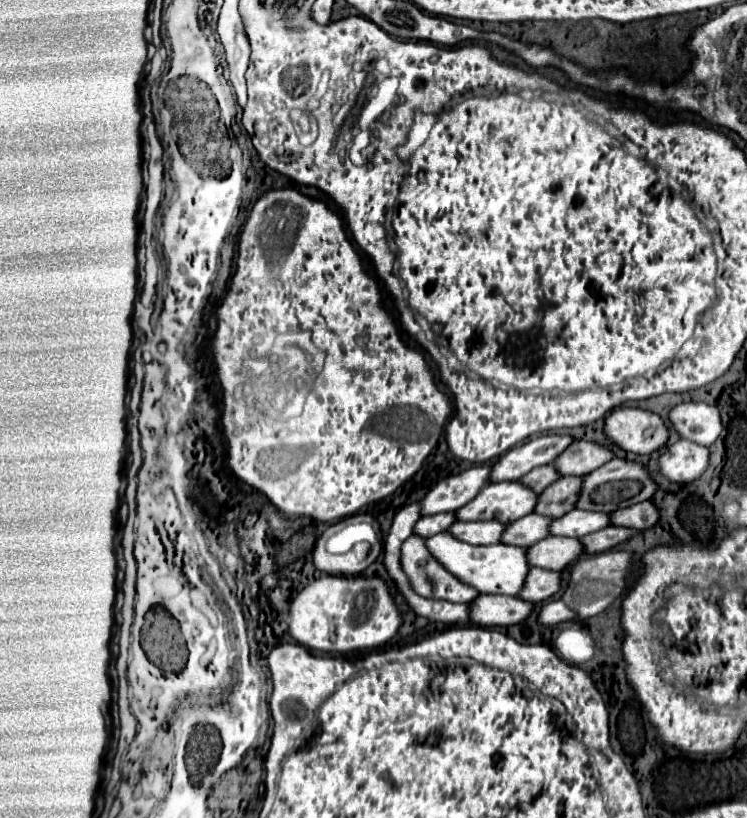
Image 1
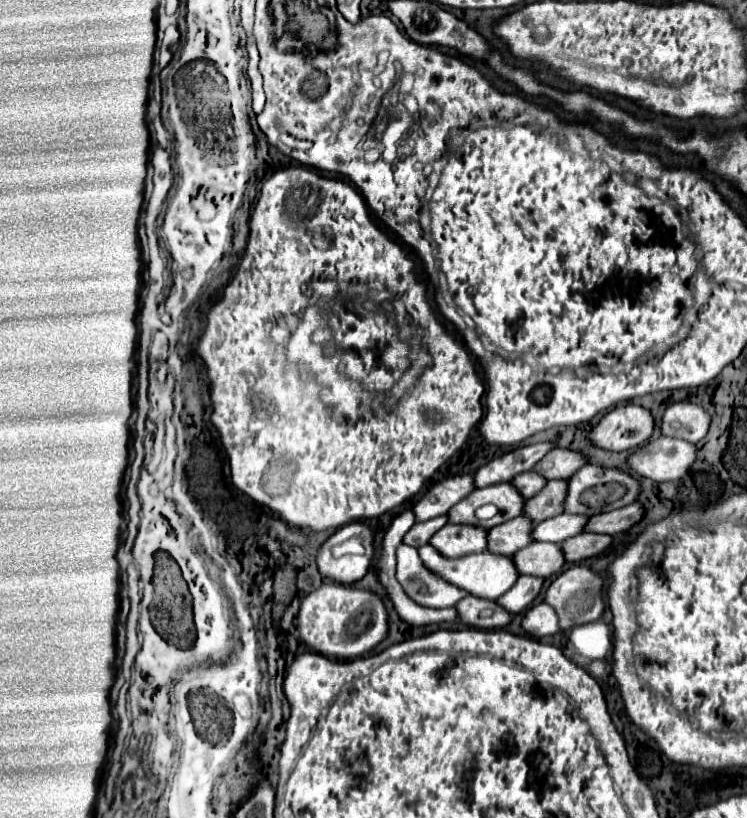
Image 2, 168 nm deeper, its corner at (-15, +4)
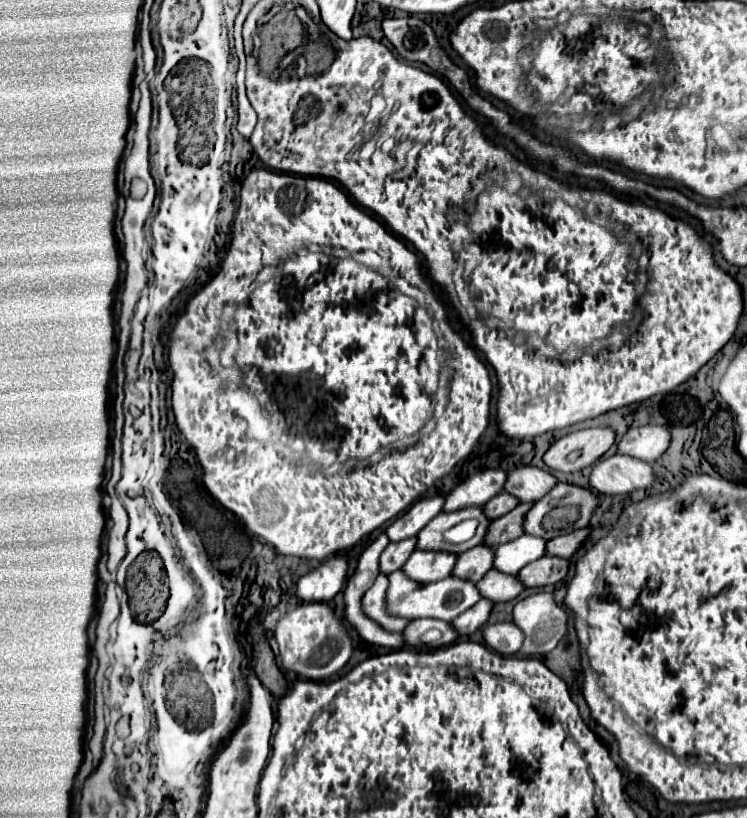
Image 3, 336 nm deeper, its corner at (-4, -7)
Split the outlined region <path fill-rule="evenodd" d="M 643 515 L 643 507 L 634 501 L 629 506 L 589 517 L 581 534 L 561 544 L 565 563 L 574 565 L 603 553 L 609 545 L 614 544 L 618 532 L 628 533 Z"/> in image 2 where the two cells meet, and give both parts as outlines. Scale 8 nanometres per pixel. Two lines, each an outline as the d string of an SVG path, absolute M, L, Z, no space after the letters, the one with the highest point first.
M634 501L629 506L589 517L585 523L583 532L604 534L616 538L618 532L628 533L631 527L641 521L643 515L643 507L640 503Z
M582 532L561 544L561 554L567 565L574 565L603 553L614 542L615 538L608 535Z

